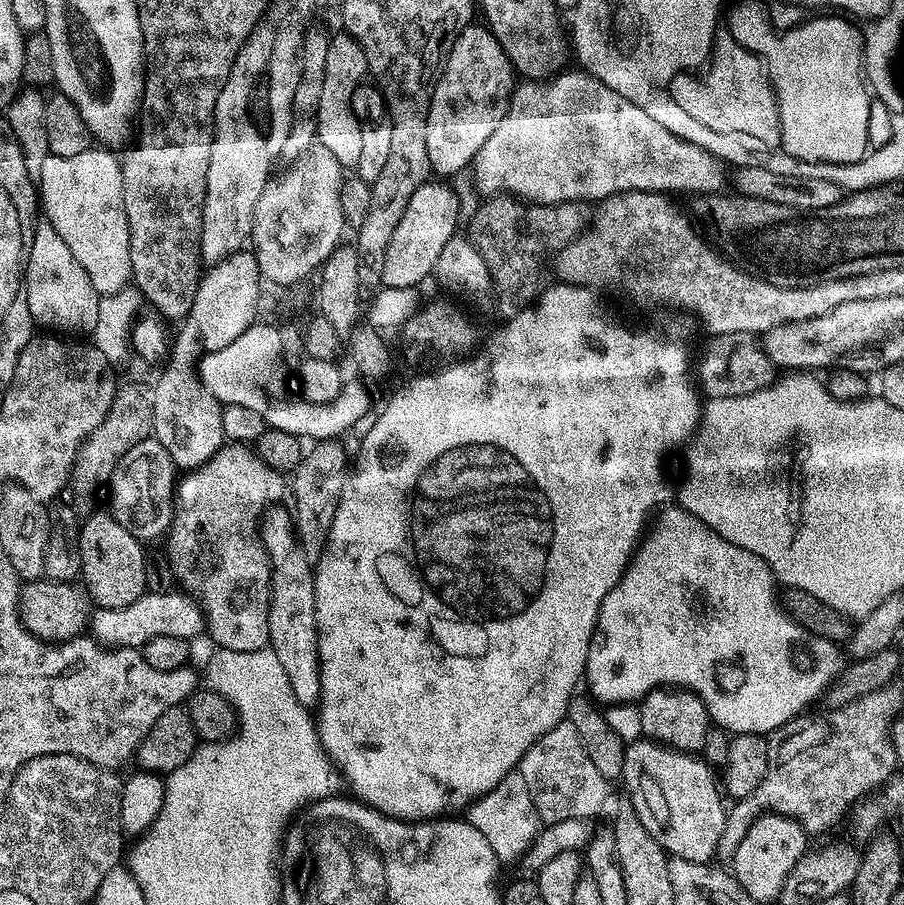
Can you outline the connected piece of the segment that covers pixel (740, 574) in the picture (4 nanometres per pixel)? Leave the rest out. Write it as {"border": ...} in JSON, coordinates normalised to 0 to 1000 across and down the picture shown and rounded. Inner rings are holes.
{"border":[[[741,559],[730,569],[732,570],[725,573],[719,589],[711,596],[704,613],[699,615],[695,628],[688,634],[688,639],[679,648],[679,652],[675,652],[670,661],[666,661],[666,670],[662,674],[662,683],[657,692],[657,701],[653,705],[653,718],[646,737],[646,751],[652,760],[649,764],[660,775],[670,773],[673,778],[686,778],[707,775],[716,765],[721,765],[731,758],[759,760],[772,771],[777,771],[783,786],[784,797],[806,811],[821,809],[853,811],[866,802],[871,796],[877,796],[879,791],[897,783],[894,781],[906,769],[908,772],[915,766],[920,754],[936,737],[936,729],[929,726],[930,713],[915,707],[913,703],[899,703],[872,680],[861,654],[858,659],[861,642],[854,635],[854,628],[846,619],[838,617],[838,612],[830,612],[830,608],[821,608],[821,603],[812,603],[812,599],[803,599],[803,594],[790,590],[785,581],[768,572],[768,568],[763,568],[758,561]]]}

